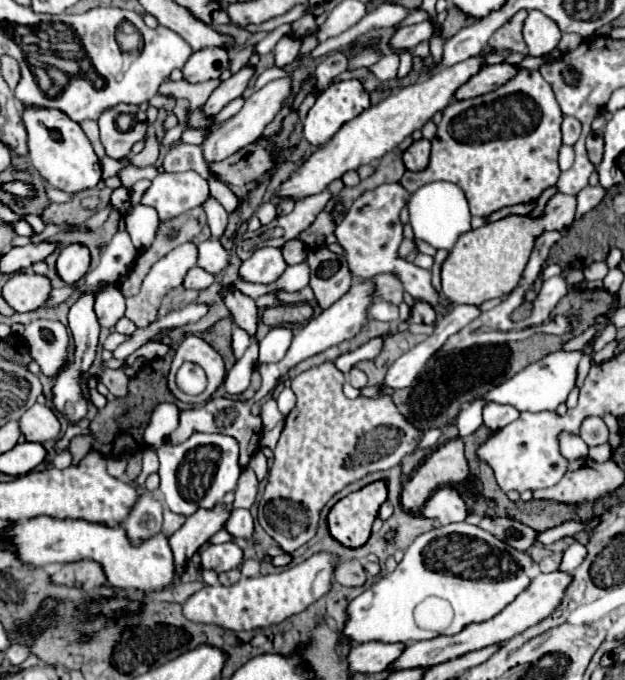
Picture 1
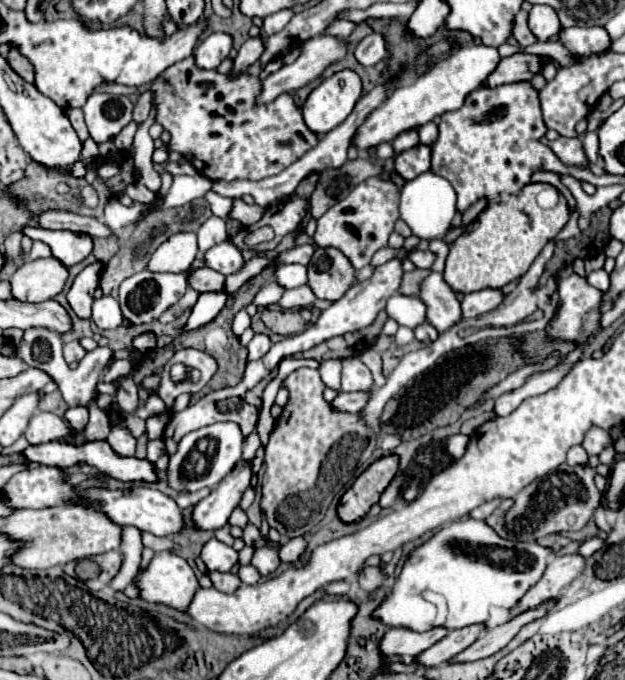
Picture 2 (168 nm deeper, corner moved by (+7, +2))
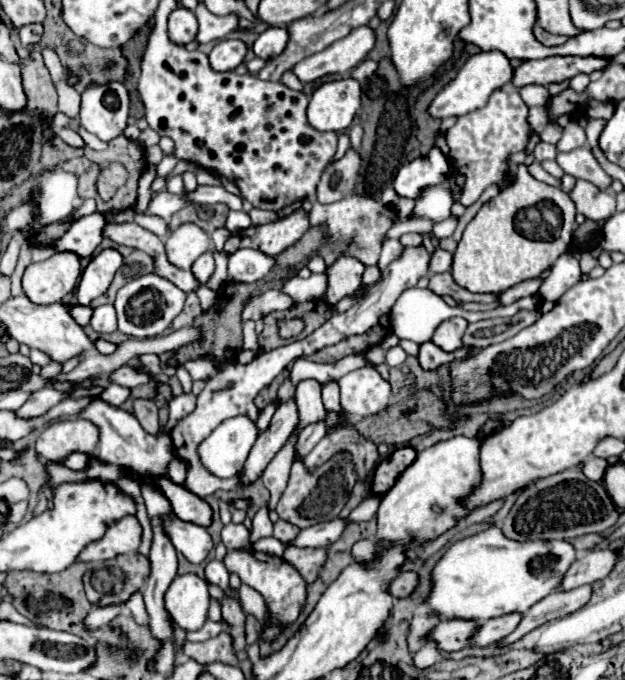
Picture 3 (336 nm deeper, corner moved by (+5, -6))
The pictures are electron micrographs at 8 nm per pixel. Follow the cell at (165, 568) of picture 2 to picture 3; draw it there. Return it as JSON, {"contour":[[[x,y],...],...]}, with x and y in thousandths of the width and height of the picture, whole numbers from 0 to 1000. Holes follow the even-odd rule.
{"contour":[[[314,844],[282,847],[262,882],[266,882],[266,897],[288,924],[317,926],[326,921],[336,891],[330,853],[317,850]]]}

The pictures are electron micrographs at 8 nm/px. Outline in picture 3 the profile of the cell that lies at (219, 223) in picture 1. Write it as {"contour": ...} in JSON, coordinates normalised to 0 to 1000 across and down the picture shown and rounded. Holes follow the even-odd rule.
{"contour":[[[339,368],[326,371],[326,374],[307,388],[307,403],[314,406],[314,412],[317,412],[320,421],[333,418],[336,406],[342,403],[342,379],[339,379]]]}

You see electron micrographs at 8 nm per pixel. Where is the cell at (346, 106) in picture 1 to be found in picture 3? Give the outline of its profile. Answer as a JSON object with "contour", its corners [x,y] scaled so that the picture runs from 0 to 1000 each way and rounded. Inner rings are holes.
{"contour":[[[566,115],[522,121],[502,132],[493,153],[493,179],[515,194],[554,191],[576,159],[576,124]]]}

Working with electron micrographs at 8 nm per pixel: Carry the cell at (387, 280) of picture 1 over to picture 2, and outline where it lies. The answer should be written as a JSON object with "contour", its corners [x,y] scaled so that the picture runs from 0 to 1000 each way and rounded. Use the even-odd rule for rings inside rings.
{"contour":[[[666,394],[666,397],[659,397],[659,400],[646,400],[643,418],[640,418],[637,429],[646,432],[646,435],[662,435],[662,432],[669,429],[672,412],[675,412],[678,406],[685,406],[685,400],[682,400],[682,397],[672,397],[672,394]]]}

